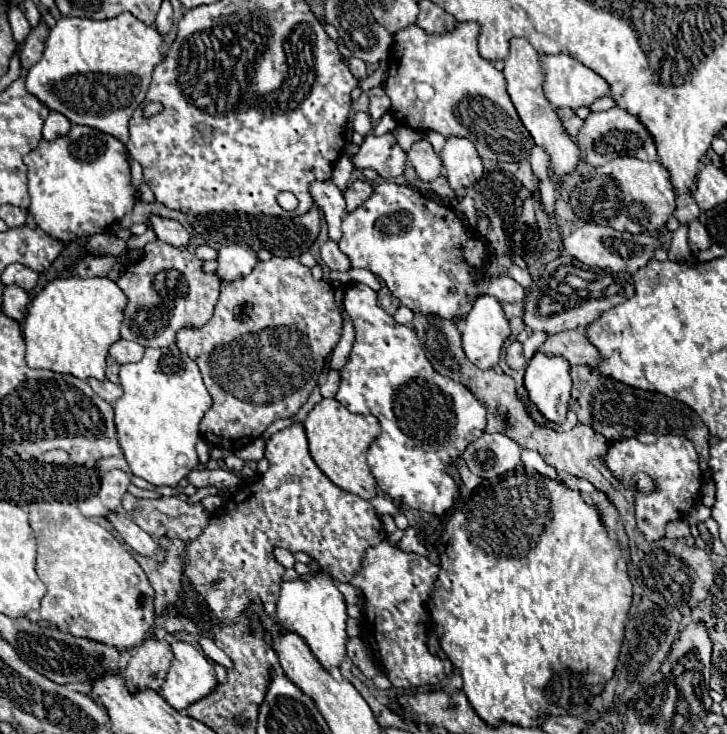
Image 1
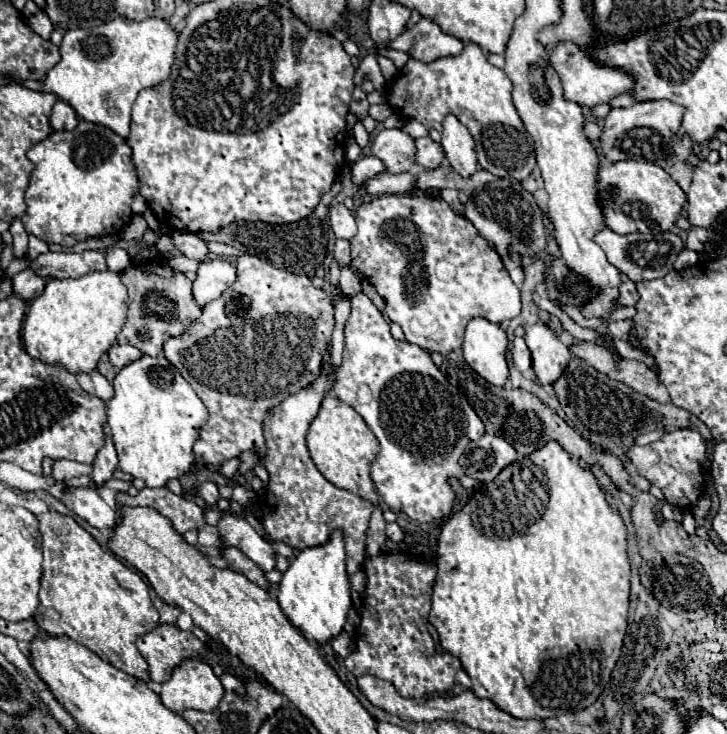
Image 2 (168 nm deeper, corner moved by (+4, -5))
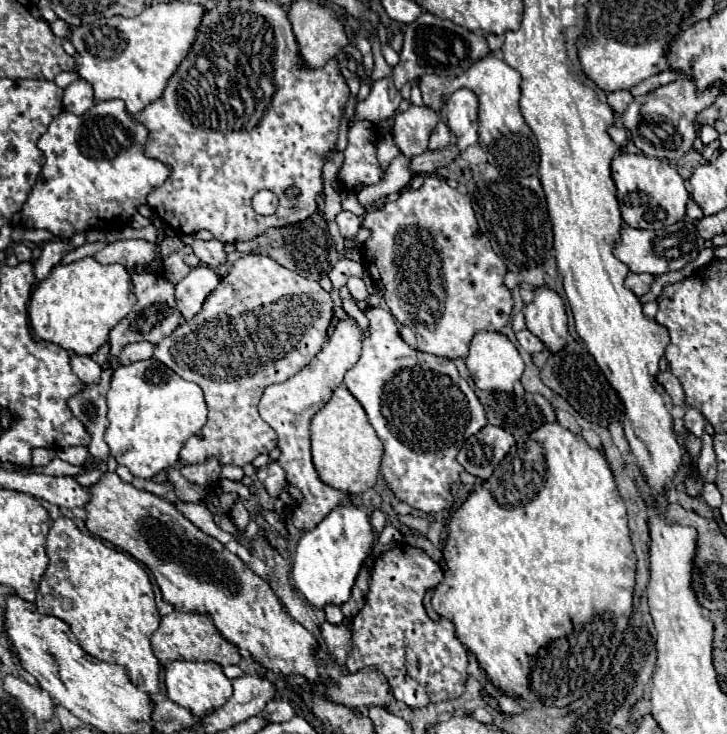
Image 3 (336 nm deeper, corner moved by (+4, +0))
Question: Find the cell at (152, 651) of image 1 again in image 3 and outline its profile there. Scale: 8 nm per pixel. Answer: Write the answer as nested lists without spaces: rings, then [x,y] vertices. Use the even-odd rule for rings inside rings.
[[[173,611],[167,617],[163,617],[159,629],[151,635],[151,645],[159,663],[163,665],[167,661],[187,659],[187,661],[215,661],[225,667],[225,665],[237,665],[241,659],[239,649],[215,629],[211,615],[195,611]]]

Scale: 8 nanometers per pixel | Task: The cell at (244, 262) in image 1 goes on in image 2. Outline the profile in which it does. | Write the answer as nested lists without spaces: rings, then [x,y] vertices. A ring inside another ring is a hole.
[[[213,258],[201,262],[197,270],[197,278],[193,282],[193,298],[199,306],[209,304],[219,298],[227,286],[237,280],[237,268],[225,258]]]

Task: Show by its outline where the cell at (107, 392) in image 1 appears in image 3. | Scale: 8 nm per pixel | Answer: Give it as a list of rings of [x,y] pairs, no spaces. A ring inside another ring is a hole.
[[[71,353],[71,369],[83,383],[99,383],[101,367],[91,357]]]

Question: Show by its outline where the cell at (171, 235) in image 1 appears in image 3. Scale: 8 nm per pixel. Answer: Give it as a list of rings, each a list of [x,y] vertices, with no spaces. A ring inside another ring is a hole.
[[[195,239],[193,241],[193,253],[199,257],[199,261],[203,265],[209,265],[209,267],[221,267],[227,261],[225,245],[219,243],[217,239],[211,239],[211,241]]]

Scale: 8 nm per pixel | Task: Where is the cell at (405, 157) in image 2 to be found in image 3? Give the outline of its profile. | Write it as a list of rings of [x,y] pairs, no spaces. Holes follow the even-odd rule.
[[[411,105],[405,113],[397,113],[393,137],[401,153],[407,157],[421,155],[427,149],[429,133],[439,121],[441,121],[441,115],[427,105],[423,107]]]

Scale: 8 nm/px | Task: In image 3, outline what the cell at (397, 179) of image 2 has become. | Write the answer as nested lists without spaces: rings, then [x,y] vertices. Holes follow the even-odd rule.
[[[449,145],[445,149],[439,149],[439,151],[431,151],[427,149],[425,153],[417,155],[411,159],[411,169],[413,173],[435,173],[439,167],[451,163],[455,157],[459,157],[461,151],[457,145]]]

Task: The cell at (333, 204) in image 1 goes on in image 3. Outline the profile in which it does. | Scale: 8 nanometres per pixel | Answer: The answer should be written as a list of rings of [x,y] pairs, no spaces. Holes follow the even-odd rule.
[[[341,211],[335,221],[337,221],[339,229],[341,229],[343,239],[355,239],[357,231],[361,229],[361,219],[357,215],[349,213],[349,211]]]

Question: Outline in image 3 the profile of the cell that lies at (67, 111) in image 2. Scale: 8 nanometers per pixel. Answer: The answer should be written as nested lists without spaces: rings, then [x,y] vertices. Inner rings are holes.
[[[77,79],[65,89],[63,95],[63,107],[75,115],[83,115],[89,107],[95,105],[95,95],[91,91],[91,83],[85,79]]]

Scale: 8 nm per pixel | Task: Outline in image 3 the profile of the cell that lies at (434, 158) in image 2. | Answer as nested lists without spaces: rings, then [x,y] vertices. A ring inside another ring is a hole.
[[[441,121],[433,133],[431,133],[431,139],[429,139],[429,149],[443,149],[447,147],[449,143],[453,141],[453,135],[451,135],[451,129]]]

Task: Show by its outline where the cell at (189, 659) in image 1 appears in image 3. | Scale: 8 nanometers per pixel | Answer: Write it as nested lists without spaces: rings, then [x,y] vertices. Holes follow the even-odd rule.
[[[173,661],[165,669],[165,687],[167,697],[177,705],[189,709],[193,715],[203,715],[211,709],[223,707],[227,699],[233,695],[231,679],[225,677],[223,667],[213,661]]]

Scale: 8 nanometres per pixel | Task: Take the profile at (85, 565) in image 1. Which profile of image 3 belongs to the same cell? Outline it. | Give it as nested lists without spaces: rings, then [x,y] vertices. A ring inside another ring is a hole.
[[[61,517],[47,535],[49,565],[39,581],[37,609],[43,615],[63,619],[79,645],[93,657],[127,669],[135,687],[147,695],[159,693],[159,661],[149,637],[159,627],[159,611],[147,571],[127,553],[107,547],[93,535],[81,533],[77,525]]]

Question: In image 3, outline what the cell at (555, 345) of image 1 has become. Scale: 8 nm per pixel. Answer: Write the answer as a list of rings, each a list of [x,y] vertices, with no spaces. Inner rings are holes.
[[[671,371],[659,373],[659,375],[657,375],[657,381],[659,381],[661,385],[665,385],[665,391],[671,395],[671,399],[673,399],[675,405],[685,405],[685,391],[683,391],[679,379],[677,379]]]

